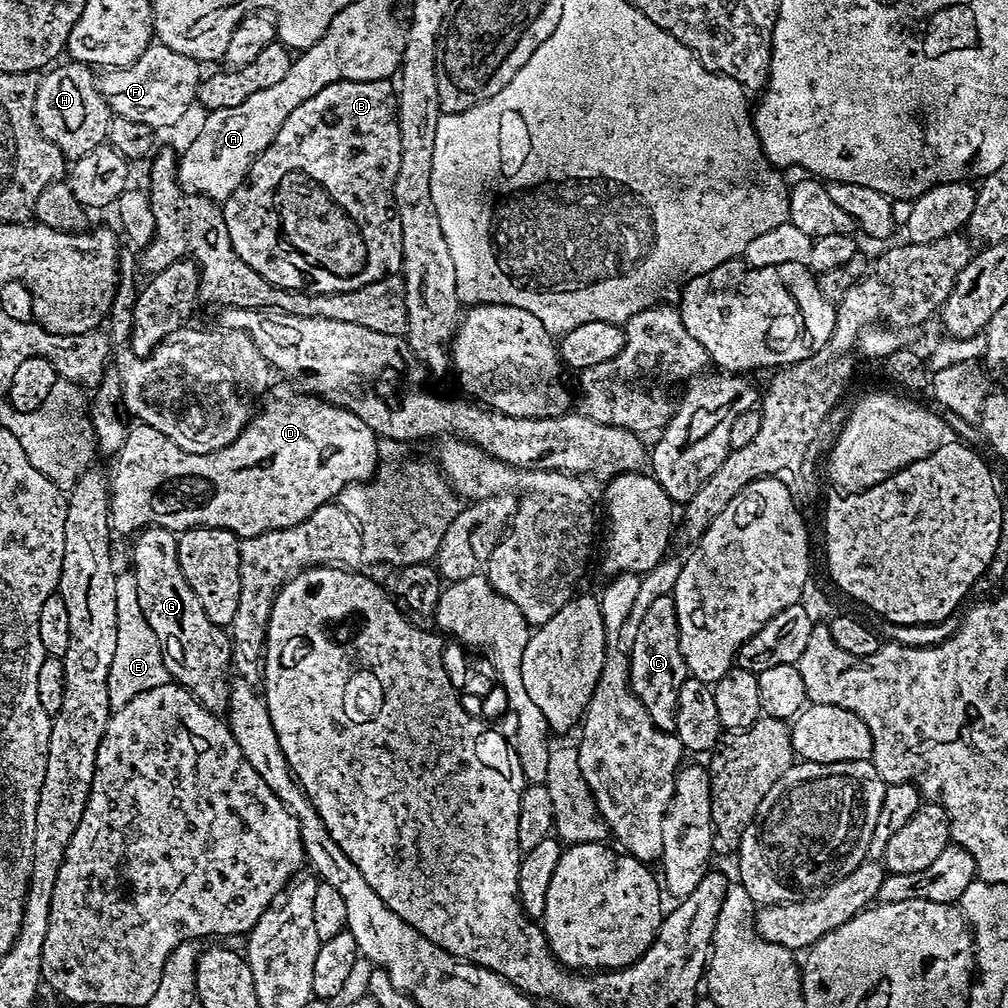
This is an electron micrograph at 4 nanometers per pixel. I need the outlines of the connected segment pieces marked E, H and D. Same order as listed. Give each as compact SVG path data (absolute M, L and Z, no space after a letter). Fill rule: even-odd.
M130 570L121 571L116 578L116 614L118 636L114 646L114 662L110 662L108 675L108 694L112 710L126 706L130 698L146 690L154 690L154 686L162 686L170 680L164 665L164 651L160 648L158 638L154 638L154 630L150 630L150 622L146 622L142 614L142 605L138 603L138 586Z
M67 63L61 68L53 67L40 76L34 98L34 114L41 134L58 146L64 157L73 161L82 158L82 154L90 154L90 150L107 141L108 124L113 114L100 94L100 85L93 69L86 64Z
M273 383L269 387L259 401L258 411L245 423L244 427L240 429L240 433L226 447L206 454L180 452L179 454L172 454L176 456L164 456L164 447L166 448L164 435L158 430L154 430L154 426L146 426L139 422L133 423L133 428L131 425L124 437L124 448L128 450L121 450L116 453L114 457L116 465L113 466L112 472L110 471L110 523L113 533L117 537L128 535L128 537L131 537L139 532L141 528L153 527L183 530L202 527L225 528L233 532L238 538L257 536L264 531L278 531L286 527L294 527L310 517L311 512L316 508L328 501L335 501L345 484L370 480L377 475L377 470L380 466L378 454L379 437L370 430L370 426L366 426L366 422L362 422L362 418L358 418L358 414L354 414L345 408L340 408L337 404L331 404L330 401L324 400L321 396L313 396L312 393L303 391L291 383L283 383ZM130 448L144 448L144 456L139 456L136 452L128 452Z

